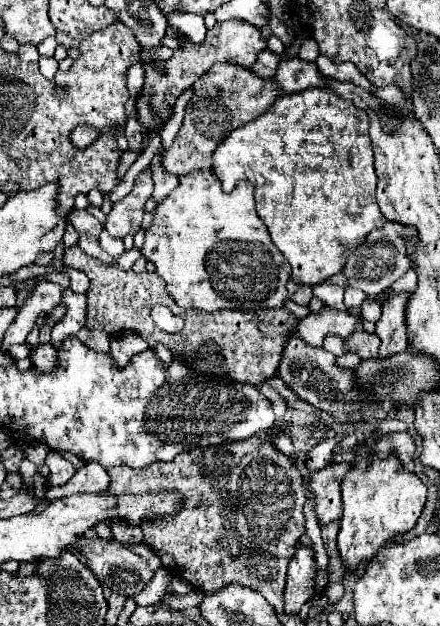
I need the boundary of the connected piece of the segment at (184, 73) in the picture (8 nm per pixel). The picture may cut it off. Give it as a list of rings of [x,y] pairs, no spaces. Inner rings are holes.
[[[226,20],[226,22],[216,22],[214,28],[206,32],[204,42],[196,44],[188,36],[180,36],[180,48],[174,50],[170,60],[164,60],[160,68],[154,68],[154,64],[144,64],[146,78],[144,86],[138,94],[136,100],[136,110],[138,110],[138,120],[146,130],[154,128],[164,128],[166,122],[174,114],[174,106],[178,96],[192,86],[194,78],[202,76],[208,68],[212,68],[216,62],[228,62],[228,64],[238,64],[250,68],[256,62],[256,56],[260,50],[266,48],[266,42],[260,36],[260,30],[248,22],[240,20]]]

